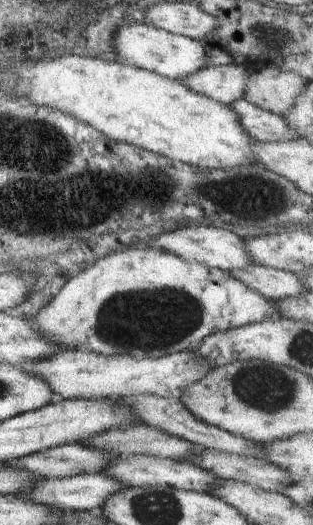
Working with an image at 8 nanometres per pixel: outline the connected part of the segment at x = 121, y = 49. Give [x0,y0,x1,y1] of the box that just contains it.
[111,22,208,80]

